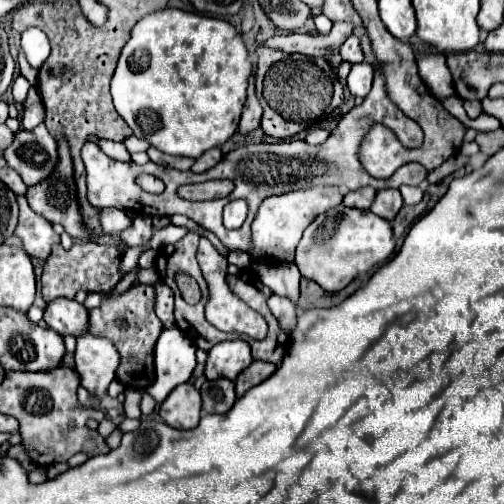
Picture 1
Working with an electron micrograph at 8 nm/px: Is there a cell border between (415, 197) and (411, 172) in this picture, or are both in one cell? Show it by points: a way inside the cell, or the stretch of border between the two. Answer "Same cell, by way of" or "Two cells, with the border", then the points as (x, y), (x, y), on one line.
Two cells, with the border (399, 188), (405, 184), (414, 187), (422, 187)

